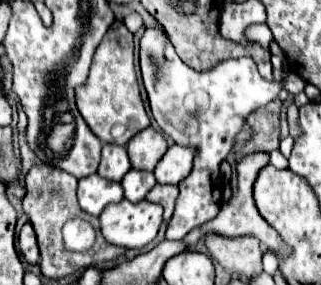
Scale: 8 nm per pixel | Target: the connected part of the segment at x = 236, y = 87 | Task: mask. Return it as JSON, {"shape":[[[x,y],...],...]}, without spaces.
{"shape":[[[159,27],[145,29],[139,57],[143,83],[157,125],[177,145],[197,149],[193,171],[179,183],[181,193],[177,197],[175,213],[167,225],[167,239],[183,239],[191,229],[211,221],[217,215],[223,193],[219,165],[233,151],[235,137],[243,131],[247,115],[259,107],[265,107],[277,97],[279,89],[284,88],[289,69],[283,66],[282,81],[271,83],[259,75],[251,57],[239,57],[221,61],[211,71],[199,73],[179,59],[167,33]]]}

